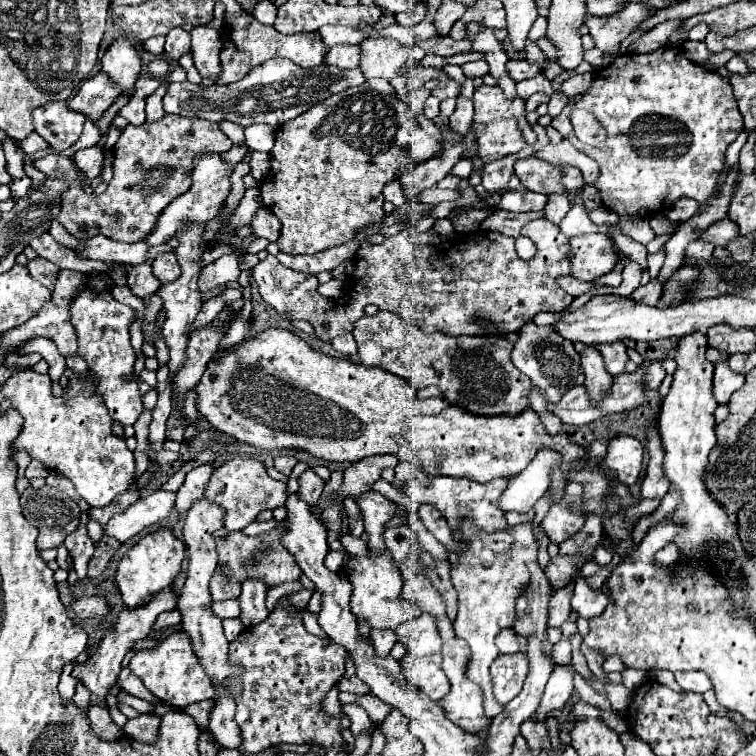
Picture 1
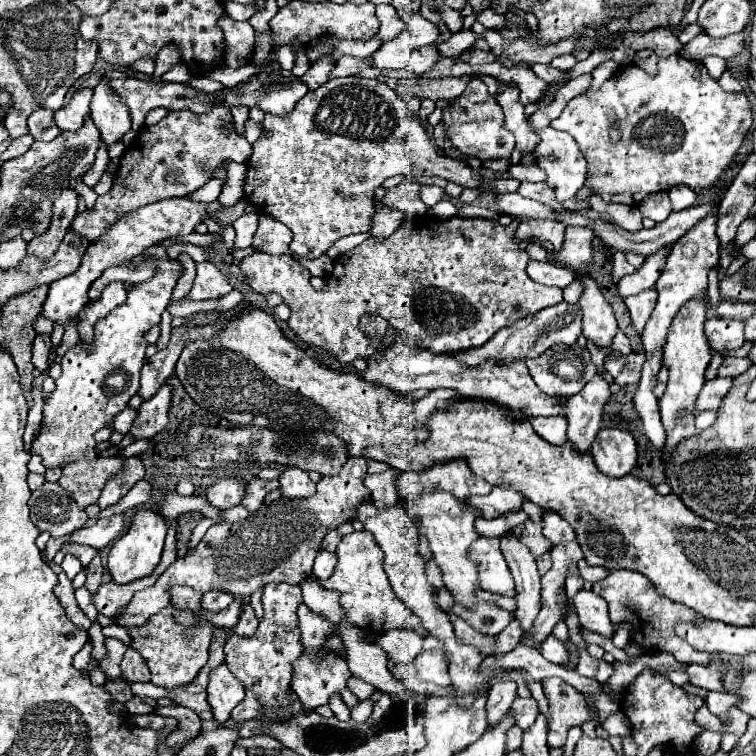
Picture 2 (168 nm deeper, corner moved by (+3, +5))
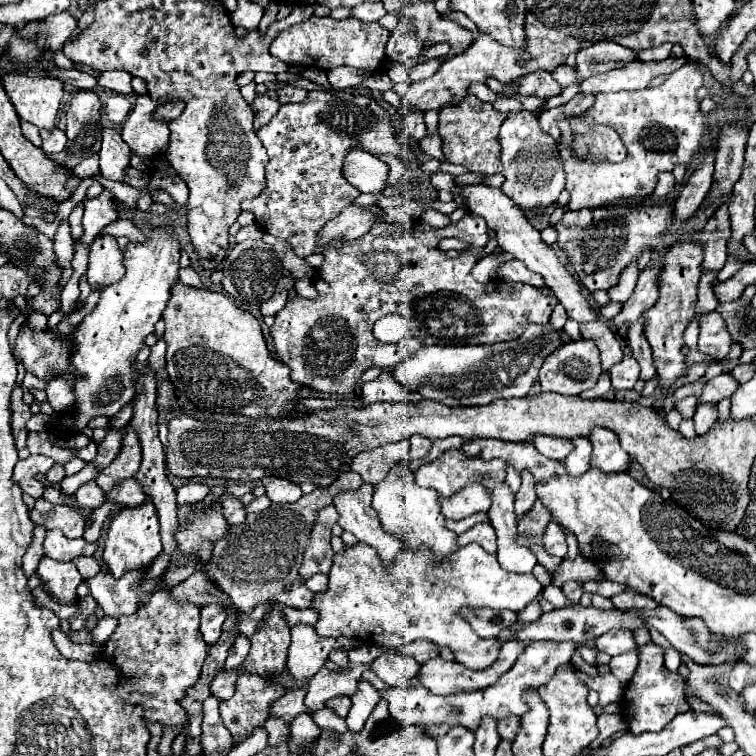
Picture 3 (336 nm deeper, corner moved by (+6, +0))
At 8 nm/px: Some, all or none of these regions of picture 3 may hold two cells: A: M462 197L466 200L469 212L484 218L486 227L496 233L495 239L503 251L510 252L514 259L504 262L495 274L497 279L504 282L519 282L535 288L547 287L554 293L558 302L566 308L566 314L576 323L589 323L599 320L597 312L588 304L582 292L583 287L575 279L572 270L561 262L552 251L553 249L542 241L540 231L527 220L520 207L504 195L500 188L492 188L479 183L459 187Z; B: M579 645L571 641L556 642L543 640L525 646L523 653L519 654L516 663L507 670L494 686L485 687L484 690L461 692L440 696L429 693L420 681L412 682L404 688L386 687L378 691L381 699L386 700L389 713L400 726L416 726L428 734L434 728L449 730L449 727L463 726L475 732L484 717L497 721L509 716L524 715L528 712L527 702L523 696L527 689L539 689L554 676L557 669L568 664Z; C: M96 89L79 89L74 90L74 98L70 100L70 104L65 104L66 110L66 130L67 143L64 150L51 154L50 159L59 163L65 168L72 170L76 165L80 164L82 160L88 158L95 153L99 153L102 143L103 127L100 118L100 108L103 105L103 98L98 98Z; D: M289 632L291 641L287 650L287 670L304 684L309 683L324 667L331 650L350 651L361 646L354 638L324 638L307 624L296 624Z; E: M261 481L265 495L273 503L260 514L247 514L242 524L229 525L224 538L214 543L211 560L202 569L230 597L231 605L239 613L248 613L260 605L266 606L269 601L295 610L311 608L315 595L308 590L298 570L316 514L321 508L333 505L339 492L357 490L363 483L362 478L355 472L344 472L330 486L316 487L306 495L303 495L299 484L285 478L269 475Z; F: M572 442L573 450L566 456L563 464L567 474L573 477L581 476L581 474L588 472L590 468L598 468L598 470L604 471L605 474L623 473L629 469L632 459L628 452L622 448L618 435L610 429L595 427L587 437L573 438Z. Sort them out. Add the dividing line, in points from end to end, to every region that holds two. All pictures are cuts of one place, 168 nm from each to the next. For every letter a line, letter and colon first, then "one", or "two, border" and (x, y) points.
A: two, border (514, 259), (519, 259), (530, 270), (535, 271), (541, 277), (545, 286)
B: one
C: one
D: one
E: two, border (302, 494), (295, 501), (273, 503)
F: two, border (587, 436), (592, 449), (589, 460), (591, 467)

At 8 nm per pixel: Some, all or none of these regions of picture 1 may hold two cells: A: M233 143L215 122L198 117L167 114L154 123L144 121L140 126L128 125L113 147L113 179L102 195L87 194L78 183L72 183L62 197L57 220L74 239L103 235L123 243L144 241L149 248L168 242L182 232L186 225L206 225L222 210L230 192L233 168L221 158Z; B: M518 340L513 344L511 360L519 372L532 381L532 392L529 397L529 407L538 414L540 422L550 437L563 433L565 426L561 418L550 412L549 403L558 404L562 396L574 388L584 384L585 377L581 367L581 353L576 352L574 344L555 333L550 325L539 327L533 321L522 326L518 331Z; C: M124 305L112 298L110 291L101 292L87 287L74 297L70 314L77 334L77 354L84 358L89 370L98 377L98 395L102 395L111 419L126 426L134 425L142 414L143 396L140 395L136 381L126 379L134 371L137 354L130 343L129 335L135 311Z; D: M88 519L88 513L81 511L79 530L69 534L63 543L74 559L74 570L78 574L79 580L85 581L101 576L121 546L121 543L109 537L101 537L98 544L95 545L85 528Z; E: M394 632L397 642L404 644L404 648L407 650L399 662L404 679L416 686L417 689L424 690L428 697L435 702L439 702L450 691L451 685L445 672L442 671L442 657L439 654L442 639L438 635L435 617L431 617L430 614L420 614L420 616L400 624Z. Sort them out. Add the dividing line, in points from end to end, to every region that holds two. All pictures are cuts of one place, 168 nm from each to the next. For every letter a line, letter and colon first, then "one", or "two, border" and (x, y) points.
A: two, border (219, 155), (201, 153), (194, 159), (190, 170), (191, 184), (157, 216), (143, 240)
B: one
C: one
D: two, border (96, 545), (87, 565), (87, 578)
E: two, border (407, 653), (411, 652), (416, 656), (438, 653)

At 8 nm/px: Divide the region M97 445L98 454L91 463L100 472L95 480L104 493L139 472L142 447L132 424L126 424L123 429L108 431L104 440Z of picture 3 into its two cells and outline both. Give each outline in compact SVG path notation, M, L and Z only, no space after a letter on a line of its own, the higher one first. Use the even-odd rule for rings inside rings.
M132 424L123 426L123 441L116 459L109 463L95 479L103 492L115 489L115 485L124 479L133 478L139 472L142 461L140 437Z
M123 429L108 431L108 434L106 434L104 440L102 440L100 444L97 444L98 454L96 454L96 458L94 458L91 463L94 464L98 472L101 472L104 468L107 468L109 463L116 459L116 456L120 452L123 435Z

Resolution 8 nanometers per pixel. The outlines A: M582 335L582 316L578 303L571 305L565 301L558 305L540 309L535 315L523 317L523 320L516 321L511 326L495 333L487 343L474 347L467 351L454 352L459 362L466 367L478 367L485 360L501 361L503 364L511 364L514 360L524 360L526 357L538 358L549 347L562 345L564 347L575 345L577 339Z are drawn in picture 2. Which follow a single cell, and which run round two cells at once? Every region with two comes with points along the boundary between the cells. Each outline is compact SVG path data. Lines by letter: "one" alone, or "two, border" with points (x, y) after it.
A: one

